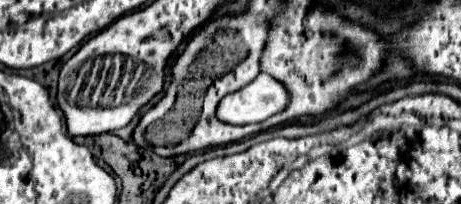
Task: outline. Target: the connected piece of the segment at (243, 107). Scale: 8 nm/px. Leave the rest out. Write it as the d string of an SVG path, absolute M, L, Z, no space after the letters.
M260 74L252 84L220 102L220 120L228 124L254 124L286 110L288 104L290 94L286 86L268 74Z

